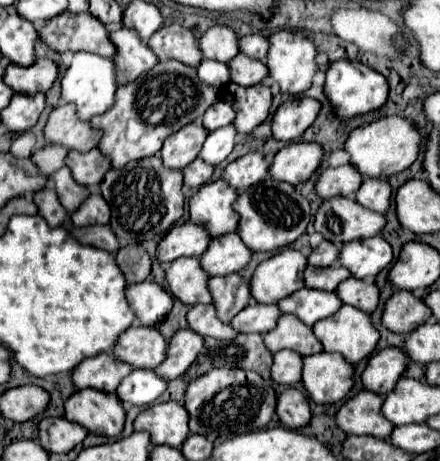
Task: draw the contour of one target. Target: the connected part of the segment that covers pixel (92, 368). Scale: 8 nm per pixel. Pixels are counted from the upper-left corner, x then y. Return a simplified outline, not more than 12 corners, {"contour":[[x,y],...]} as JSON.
{"contour":[[100,353],[72,371],[76,389],[114,393],[130,365]]}

